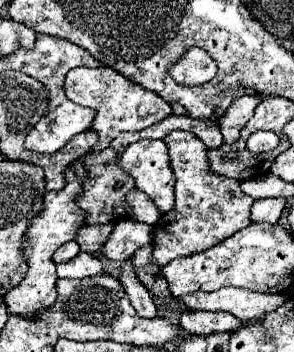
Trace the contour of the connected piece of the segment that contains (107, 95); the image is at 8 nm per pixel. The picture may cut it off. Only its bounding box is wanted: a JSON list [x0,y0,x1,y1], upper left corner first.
[65,68,171,150]

